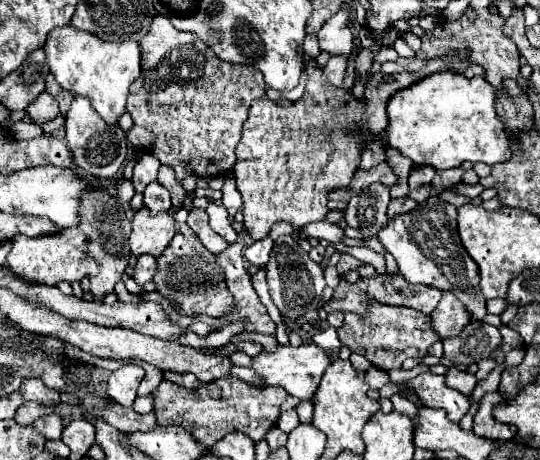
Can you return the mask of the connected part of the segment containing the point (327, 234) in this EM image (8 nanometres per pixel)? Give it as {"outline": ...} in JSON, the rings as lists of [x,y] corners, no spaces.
{"outline":[[[314,222],[314,224],[308,224],[302,228],[302,232],[306,236],[312,236],[312,238],[318,238],[318,240],[328,240],[328,242],[334,242],[338,244],[342,238],[344,238],[344,230],[332,222]]]}

